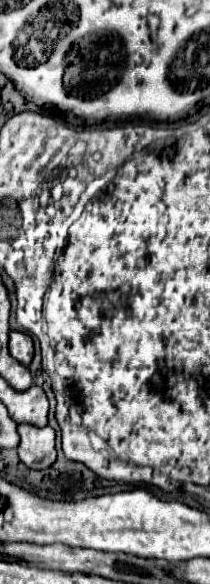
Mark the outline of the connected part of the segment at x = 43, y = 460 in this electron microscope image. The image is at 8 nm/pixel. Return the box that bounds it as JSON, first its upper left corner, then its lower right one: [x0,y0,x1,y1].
[19,425,55,469]

